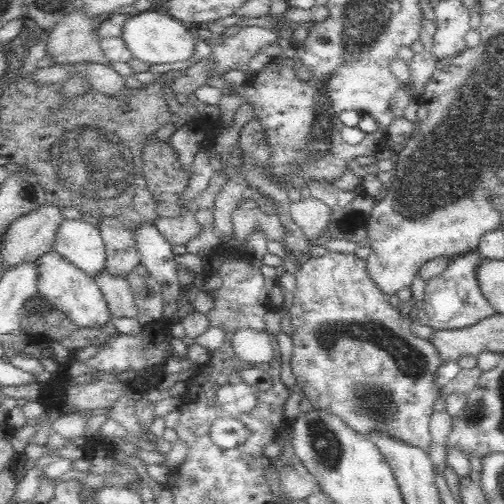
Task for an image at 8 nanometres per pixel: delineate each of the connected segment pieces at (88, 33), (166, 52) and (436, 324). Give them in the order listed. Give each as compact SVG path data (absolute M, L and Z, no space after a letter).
M78 7L66 12L60 22L47 31L47 54L58 65L95 62L111 65L100 48L99 39L92 30L94 19L84 15Z
M144 11L128 17L128 20L124 21L121 37L134 57L150 65L188 60L198 40L192 36L188 25L156 11Z
M478 250L452 257L449 266L439 276L425 281L425 297L414 310L414 320L433 330L460 330L494 316L497 312L484 298L477 281L478 264L484 259Z

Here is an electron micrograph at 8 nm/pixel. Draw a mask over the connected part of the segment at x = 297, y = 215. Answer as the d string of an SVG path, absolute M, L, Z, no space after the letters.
M320 200L293 205L290 210L295 224L303 230L303 234L309 241L318 239L328 230L333 214L332 210Z

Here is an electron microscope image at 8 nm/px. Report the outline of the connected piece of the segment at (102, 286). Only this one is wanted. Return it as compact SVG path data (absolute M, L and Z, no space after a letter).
M104 270L94 276L93 280L106 299L112 317L135 317L138 307L132 294L129 281L124 276L113 276Z

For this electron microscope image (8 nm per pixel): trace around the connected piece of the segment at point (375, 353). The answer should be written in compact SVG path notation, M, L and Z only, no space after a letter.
M328 252L324 256L318 258L311 257L305 264L302 264L298 271L294 274L296 279L296 286L293 288L293 301L289 309L290 322L294 327L294 334L291 337L294 342L294 347L291 351L289 359L292 373L296 378L296 382L302 388L302 396L306 397L311 402L311 408L326 409L328 413L338 416L339 419L344 420L353 431L368 437L372 431L380 431L386 433L394 439L400 439L404 444L414 445L420 447L424 452L428 453L431 445L431 434L429 433L429 420L434 414L432 407L434 402L440 396L440 388L435 383L435 376L438 367L444 363L439 357L439 352L430 340L424 338L417 338L412 334L411 325L408 321L404 321L400 317L401 307L394 308L390 303L386 294L384 294L377 286L372 278L368 276L368 269L366 269L366 261L362 258L357 258L355 254L338 254L336 252Z

